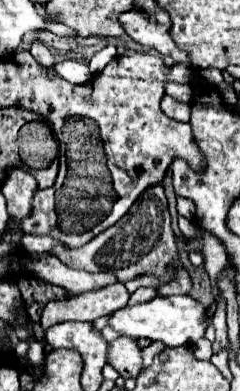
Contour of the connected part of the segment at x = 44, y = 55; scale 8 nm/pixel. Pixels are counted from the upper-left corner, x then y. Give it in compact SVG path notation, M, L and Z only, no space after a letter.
M38 40L32 44L30 54L34 56L34 60L36 60L42 68L46 68L46 70L54 70L54 66L56 66L56 58L50 58L50 50L48 50L44 44L40 44Z

